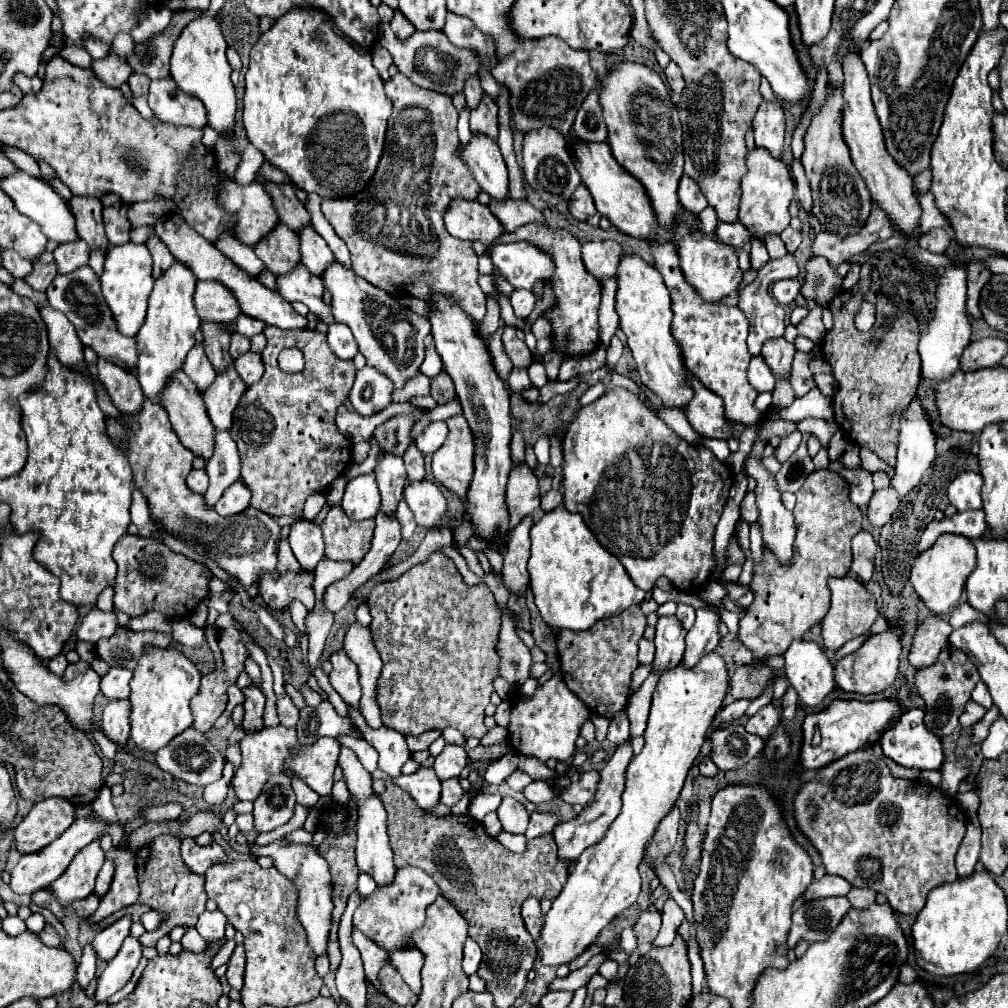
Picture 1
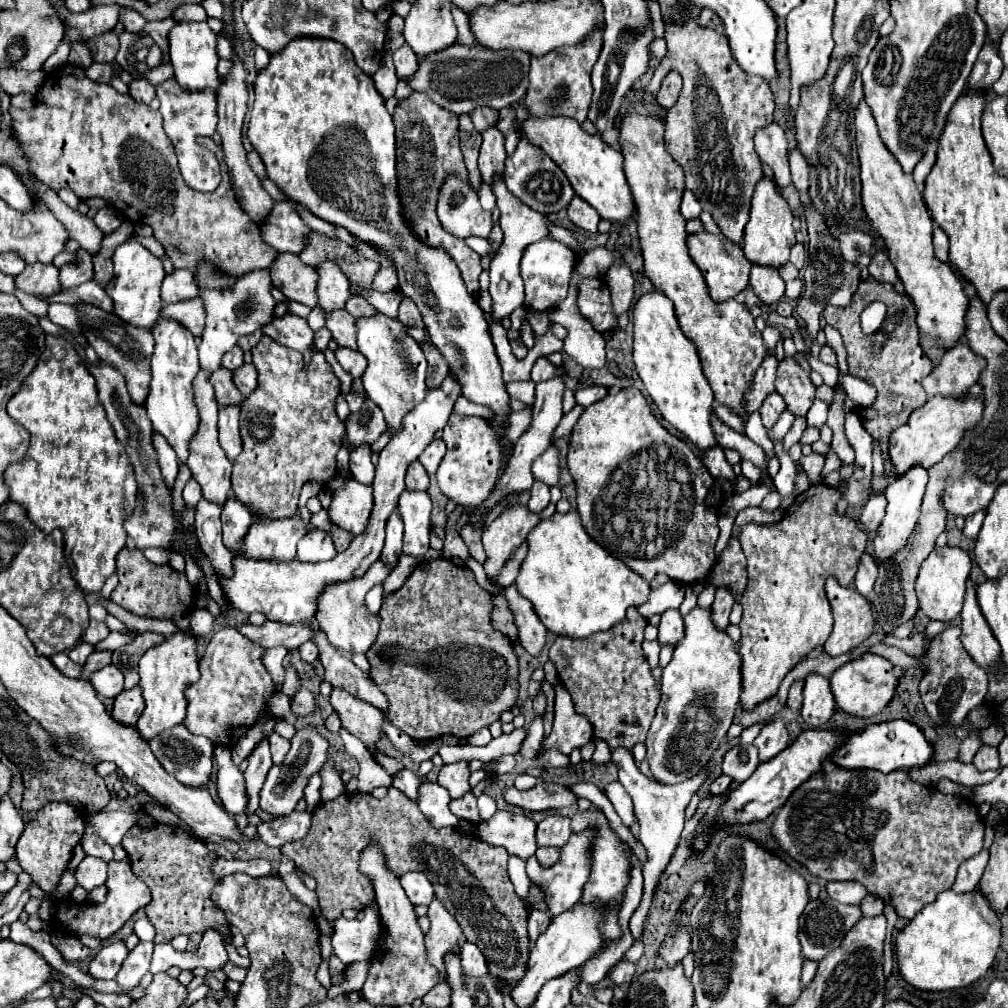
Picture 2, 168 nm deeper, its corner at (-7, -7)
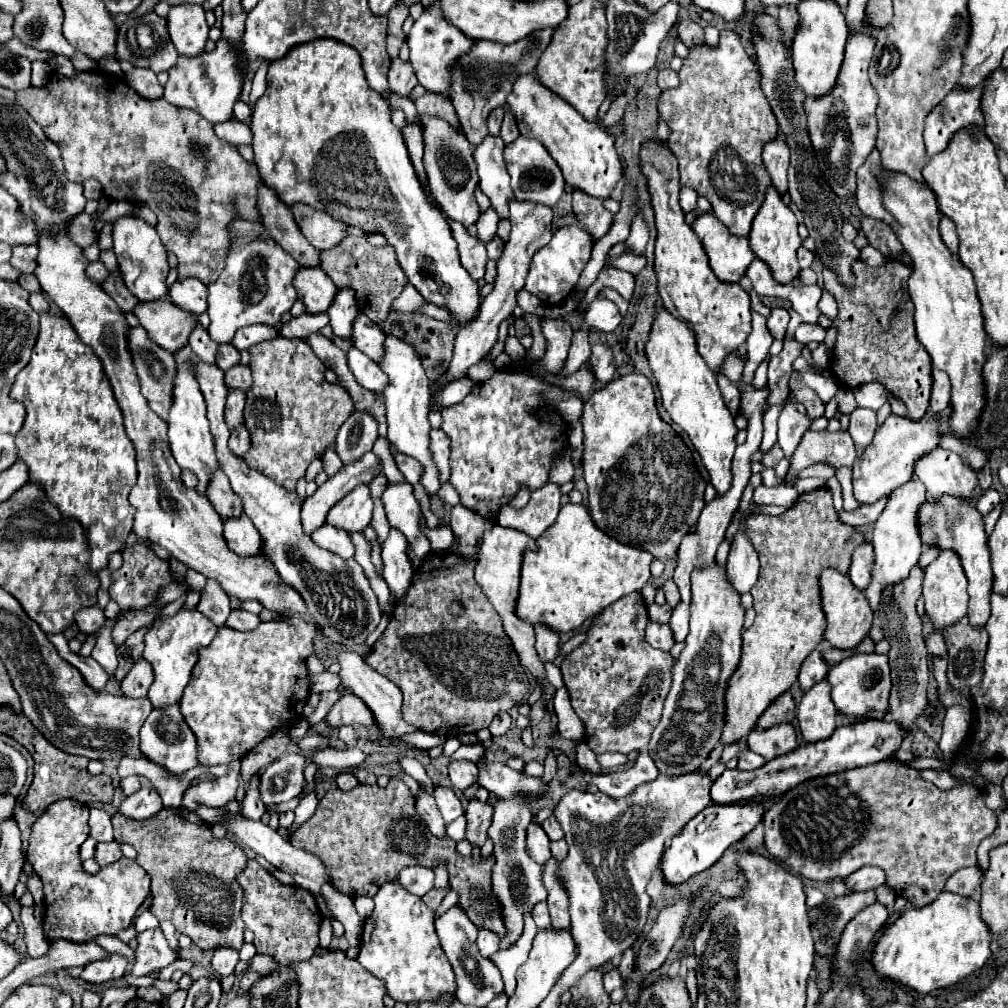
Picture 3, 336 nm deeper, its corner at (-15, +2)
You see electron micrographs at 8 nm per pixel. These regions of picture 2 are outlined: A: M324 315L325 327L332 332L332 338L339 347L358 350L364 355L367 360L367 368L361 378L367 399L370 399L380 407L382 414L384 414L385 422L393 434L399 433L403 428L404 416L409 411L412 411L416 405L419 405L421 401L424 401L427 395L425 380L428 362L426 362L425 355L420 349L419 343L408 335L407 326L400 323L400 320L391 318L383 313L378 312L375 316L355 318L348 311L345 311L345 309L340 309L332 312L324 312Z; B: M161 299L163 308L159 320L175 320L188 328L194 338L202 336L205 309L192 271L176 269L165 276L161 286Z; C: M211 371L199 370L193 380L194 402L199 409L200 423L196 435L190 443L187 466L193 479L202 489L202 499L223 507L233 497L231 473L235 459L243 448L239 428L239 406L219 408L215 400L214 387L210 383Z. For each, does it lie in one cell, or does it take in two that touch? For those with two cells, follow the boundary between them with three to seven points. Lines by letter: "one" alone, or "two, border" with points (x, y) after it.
A: two, border (357, 318), (355, 326), (358, 349)
B: two, border (198, 297), (195, 296), (191, 299), (163, 304)
C: two, border (219, 408), (216, 423), (219, 446), (233, 463)

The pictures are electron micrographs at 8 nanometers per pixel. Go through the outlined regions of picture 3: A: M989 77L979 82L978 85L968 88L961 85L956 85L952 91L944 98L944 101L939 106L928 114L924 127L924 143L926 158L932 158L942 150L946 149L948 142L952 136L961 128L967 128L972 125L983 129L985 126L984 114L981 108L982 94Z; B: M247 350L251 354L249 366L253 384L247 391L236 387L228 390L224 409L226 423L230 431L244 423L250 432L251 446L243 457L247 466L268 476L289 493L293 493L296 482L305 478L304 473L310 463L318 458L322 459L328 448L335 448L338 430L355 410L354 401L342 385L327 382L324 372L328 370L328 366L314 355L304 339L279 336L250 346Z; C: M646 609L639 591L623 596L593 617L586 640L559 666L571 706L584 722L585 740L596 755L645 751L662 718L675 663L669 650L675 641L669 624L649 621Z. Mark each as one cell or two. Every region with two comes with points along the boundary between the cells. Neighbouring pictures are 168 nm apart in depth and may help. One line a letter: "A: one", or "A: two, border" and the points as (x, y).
A: one
B: two, border (247, 391), (242, 413), (243, 422)
C: two, border (649, 621), (644, 631), (645, 639), (654, 647), (668, 653)

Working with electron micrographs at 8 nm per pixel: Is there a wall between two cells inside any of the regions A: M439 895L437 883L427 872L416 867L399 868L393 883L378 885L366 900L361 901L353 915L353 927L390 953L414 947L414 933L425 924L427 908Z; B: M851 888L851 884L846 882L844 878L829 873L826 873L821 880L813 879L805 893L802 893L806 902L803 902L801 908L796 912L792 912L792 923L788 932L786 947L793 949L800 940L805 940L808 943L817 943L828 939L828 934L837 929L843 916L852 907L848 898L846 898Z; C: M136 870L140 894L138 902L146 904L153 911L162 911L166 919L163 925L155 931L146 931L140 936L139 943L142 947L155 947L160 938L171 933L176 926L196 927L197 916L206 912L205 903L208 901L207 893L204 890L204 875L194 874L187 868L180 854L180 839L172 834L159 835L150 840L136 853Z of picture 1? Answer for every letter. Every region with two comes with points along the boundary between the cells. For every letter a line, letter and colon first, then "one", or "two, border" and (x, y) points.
A: one
B: two, border (845, 897), (819, 897), (806, 901)
C: one

